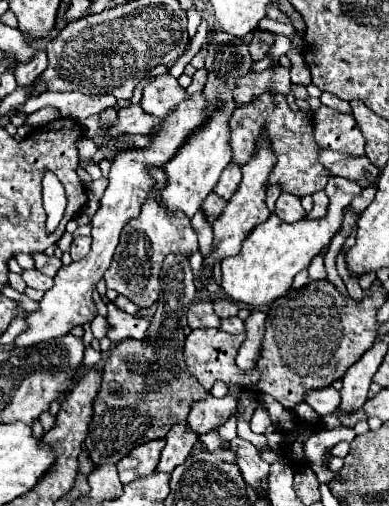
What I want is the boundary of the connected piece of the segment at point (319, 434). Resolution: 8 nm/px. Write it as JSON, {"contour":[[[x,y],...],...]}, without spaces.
{"contour":[[[319,428],[309,436],[309,440],[305,442],[305,456],[309,460],[309,466],[315,470],[319,482],[329,484],[336,475],[335,472],[327,470],[327,466],[323,464],[325,454],[337,442],[341,442],[341,440],[351,442],[354,438],[355,432],[352,428],[335,428],[335,430]]]}

